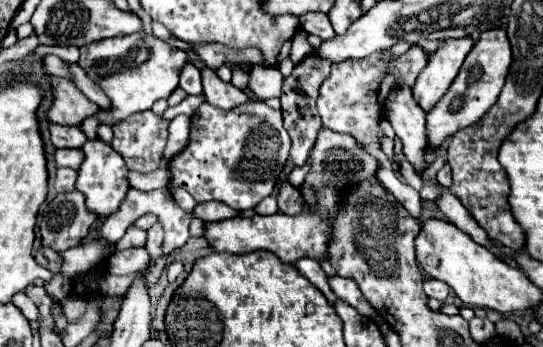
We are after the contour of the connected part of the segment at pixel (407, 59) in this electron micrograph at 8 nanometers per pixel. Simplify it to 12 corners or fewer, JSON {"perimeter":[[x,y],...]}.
{"perimeter":[[377,51],[331,67],[317,99],[323,127],[379,163],[377,181],[419,217],[421,197],[381,151],[383,107],[413,87],[431,55]]}

